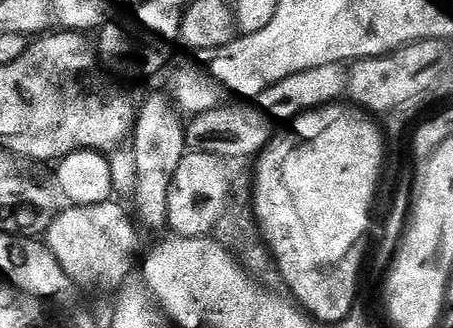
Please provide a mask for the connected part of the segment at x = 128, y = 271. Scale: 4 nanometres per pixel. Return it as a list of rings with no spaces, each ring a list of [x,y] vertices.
[[[111,200],[90,207],[72,206],[68,210],[61,209],[52,222],[52,227],[46,232],[48,249],[70,281],[84,290],[119,291],[133,273],[137,261],[138,226],[133,215],[129,211],[128,215],[117,202],[120,203]]]

